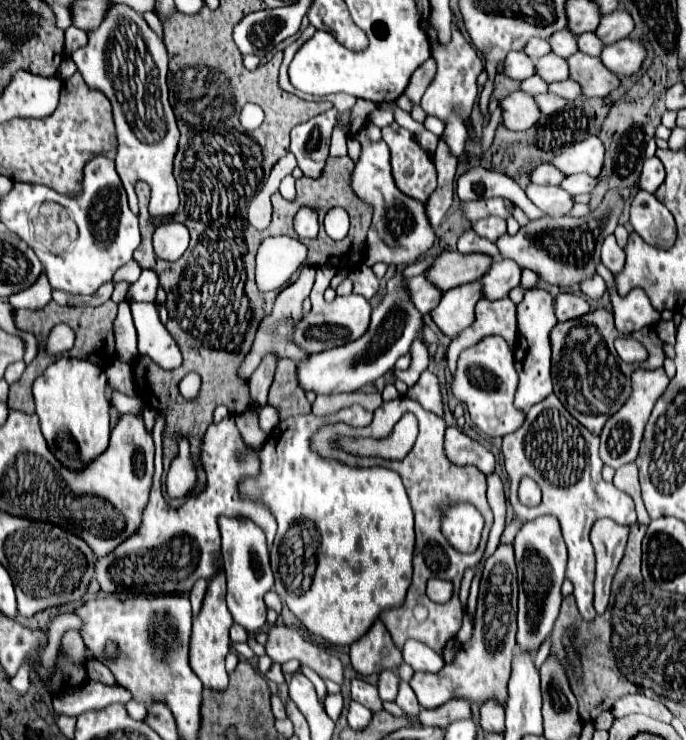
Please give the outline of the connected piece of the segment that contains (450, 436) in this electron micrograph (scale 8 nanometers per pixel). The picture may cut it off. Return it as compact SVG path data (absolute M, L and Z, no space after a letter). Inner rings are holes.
M448 427L446 429L446 455L452 463L458 465L474 465L484 475L494 473L494 455L490 449L480 445L478 441L470 439L460 431L460 427Z

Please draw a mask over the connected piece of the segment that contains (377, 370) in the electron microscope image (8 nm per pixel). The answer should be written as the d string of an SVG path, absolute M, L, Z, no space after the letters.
M398 271L392 279L388 279L380 305L372 311L372 321L368 333L354 343L344 347L334 347L316 355L310 355L304 361L298 361L298 379L304 391L316 393L346 393L358 391L366 383L376 381L390 369L394 363L410 351L412 341L422 329L422 313L414 307L410 293L406 291L406 277Z

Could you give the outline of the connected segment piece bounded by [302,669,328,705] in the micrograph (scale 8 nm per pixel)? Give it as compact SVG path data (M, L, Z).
M302 669L302 673L312 681L312 685L316 687L316 693L318 693L318 701L320 701L320 705L324 703L324 697L328 695L328 691L326 691L326 685L324 685L324 681L312 671L312 669Z

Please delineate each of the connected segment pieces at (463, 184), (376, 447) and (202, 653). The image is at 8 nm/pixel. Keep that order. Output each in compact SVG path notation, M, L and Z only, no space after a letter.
M484 167L468 169L462 177L458 177L456 193L462 201L474 201L482 197L506 197L514 205L518 205L528 219L542 217L542 211L528 201L524 189L520 189L510 177L504 177L496 171L488 171Z
M407 412L396 423L394 433L390 433L386 439L342 439L342 451L350 451L350 455L378 455L398 461L410 451L416 435L418 421L412 413Z
M216 575L206 591L206 599L202 605L200 615L194 619L192 637L190 637L190 667L212 691L224 691L228 685L228 673L224 669L224 657L230 651L230 637L228 629L232 625L232 615L226 607L226 579L224 575Z

